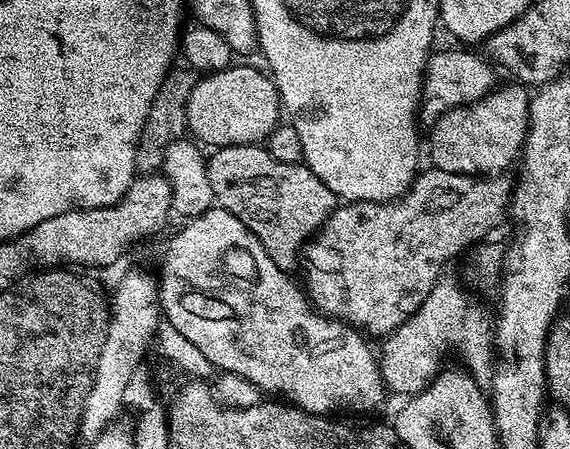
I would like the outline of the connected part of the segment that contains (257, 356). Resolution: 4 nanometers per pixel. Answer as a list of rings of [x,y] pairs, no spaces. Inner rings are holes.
[[[213,206],[203,216],[196,216],[188,219],[187,224],[180,230],[176,236],[171,236],[167,240],[167,249],[163,252],[163,261],[159,264],[159,272],[157,271],[157,281],[159,287],[159,300],[162,308],[162,315],[166,320],[171,322],[185,336],[185,338],[197,346],[197,350],[201,350],[215,370],[220,373],[231,373],[240,375],[241,378],[248,379],[249,382],[255,383],[263,394],[272,392],[272,397],[282,398],[284,401],[290,402],[296,408],[304,408],[306,412],[316,412],[318,416],[328,414],[343,414],[339,412],[371,412],[374,408],[379,408],[383,404],[383,392],[385,393],[385,385],[383,376],[379,372],[376,353],[371,353],[371,348],[366,344],[368,341],[350,324],[339,318],[332,318],[323,315],[314,304],[311,303],[306,291],[302,287],[299,288],[291,281],[292,277],[288,273],[283,272],[269,258],[269,254],[265,254],[265,250],[261,246],[261,242],[257,242],[257,238],[251,231],[244,226],[237,218],[233,218],[233,214],[229,214],[225,209]]]

